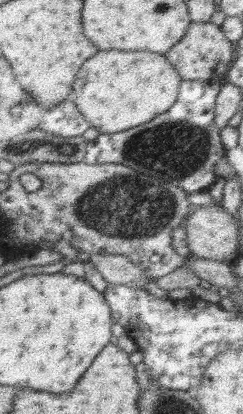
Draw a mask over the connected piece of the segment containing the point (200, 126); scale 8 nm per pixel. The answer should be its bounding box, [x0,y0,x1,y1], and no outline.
[84,80,226,194]

